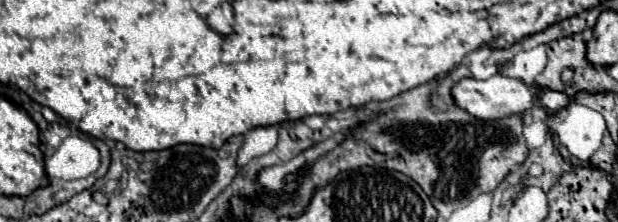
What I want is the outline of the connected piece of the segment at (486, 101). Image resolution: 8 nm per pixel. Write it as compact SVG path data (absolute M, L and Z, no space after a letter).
M495 74L487 80L463 78L451 88L451 96L453 96L453 102L457 108L469 112L471 116L475 116L479 120L495 120L495 118L505 118L511 114L523 114L533 104L531 90L521 80L507 78L501 74Z

